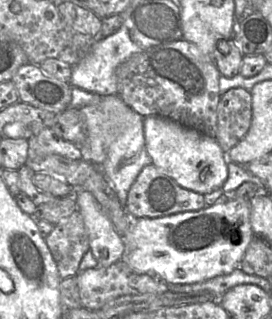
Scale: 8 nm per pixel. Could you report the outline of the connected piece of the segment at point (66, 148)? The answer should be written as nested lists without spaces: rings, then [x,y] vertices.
[[[45,128],[27,140],[35,154],[57,154],[71,160],[83,160],[82,151],[75,143],[65,140],[51,129]]]

